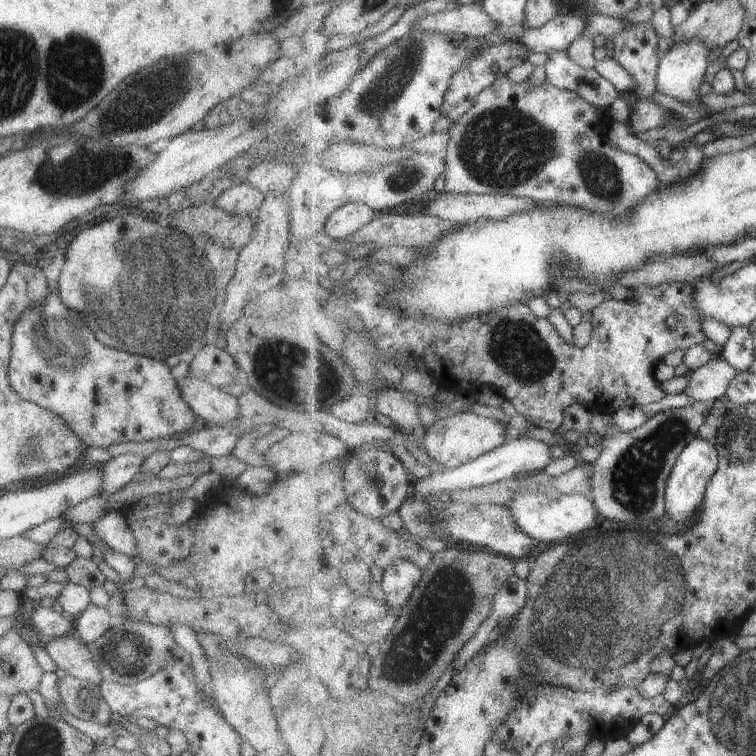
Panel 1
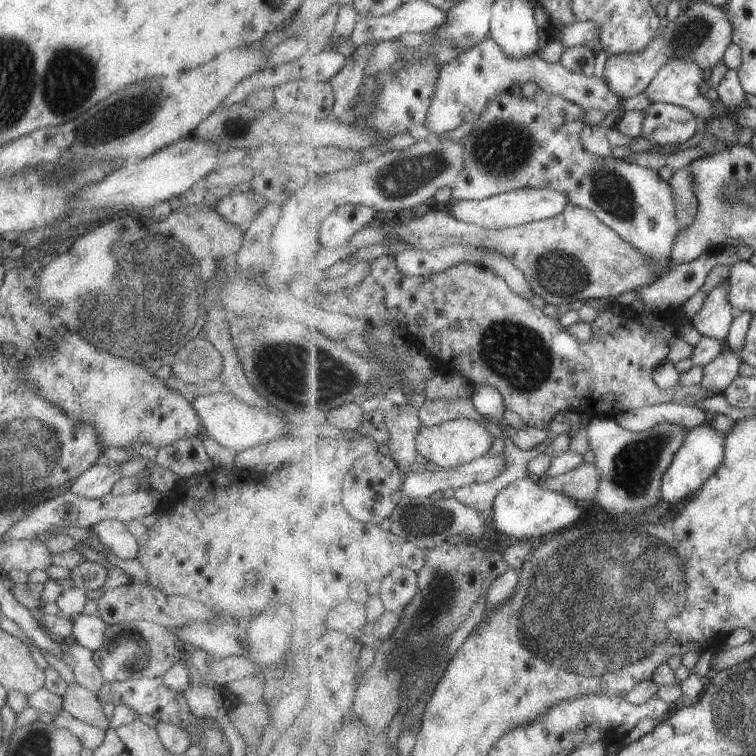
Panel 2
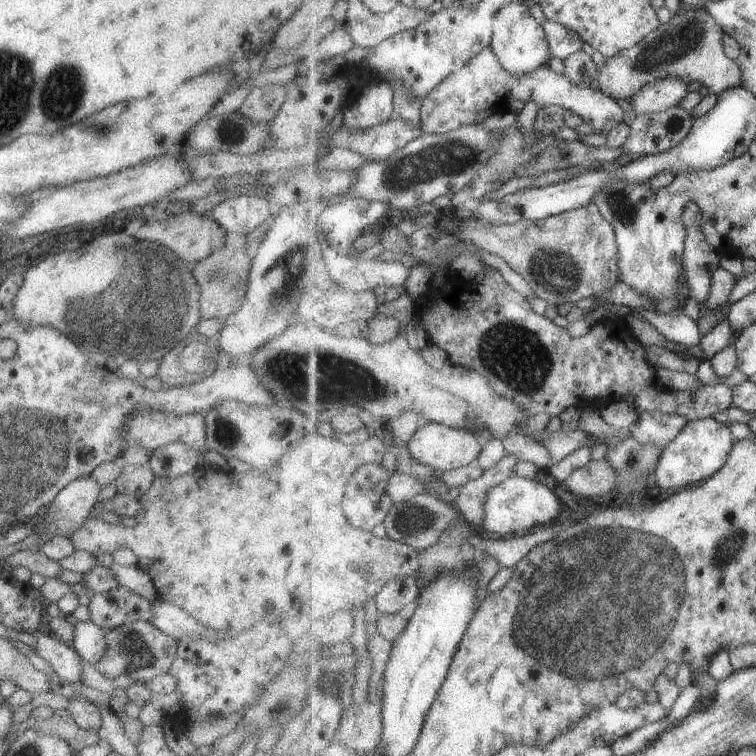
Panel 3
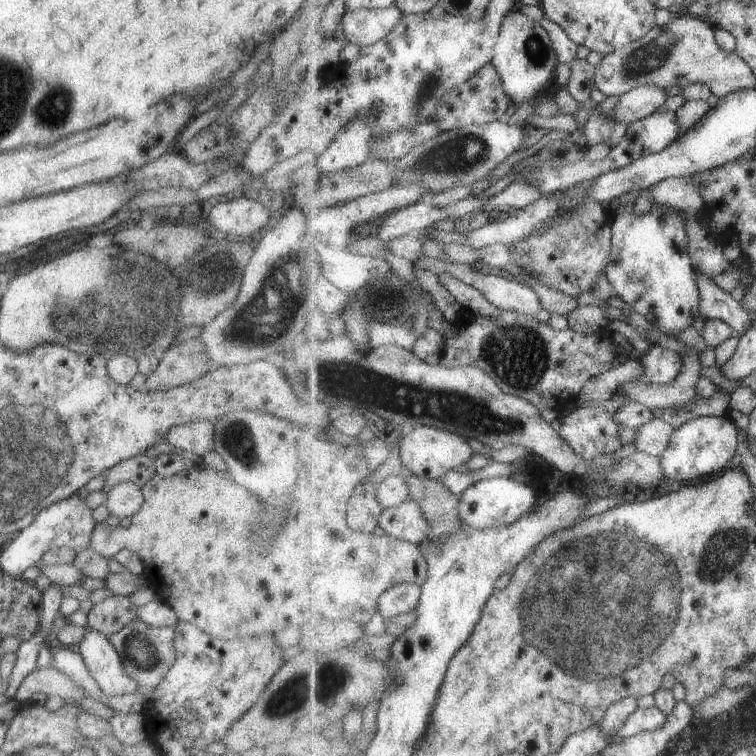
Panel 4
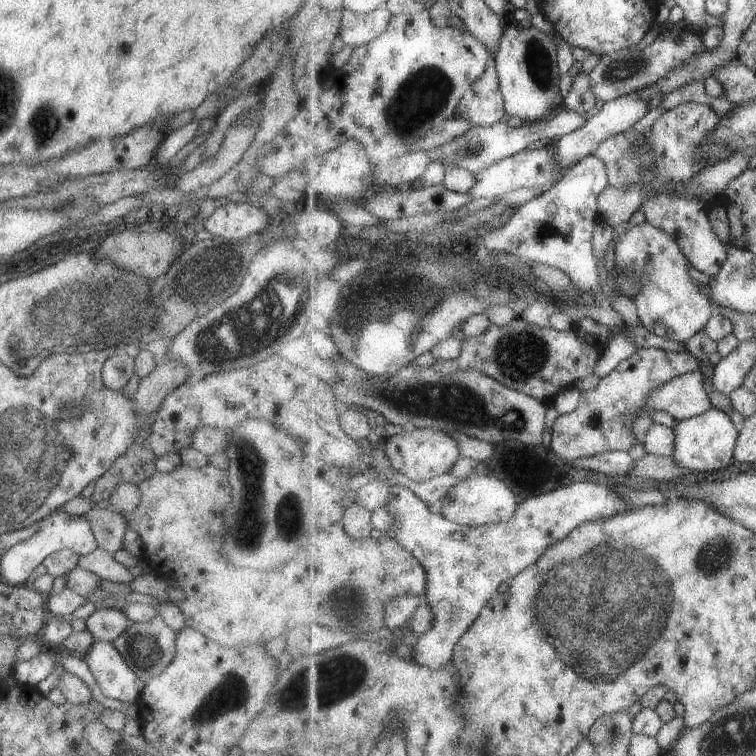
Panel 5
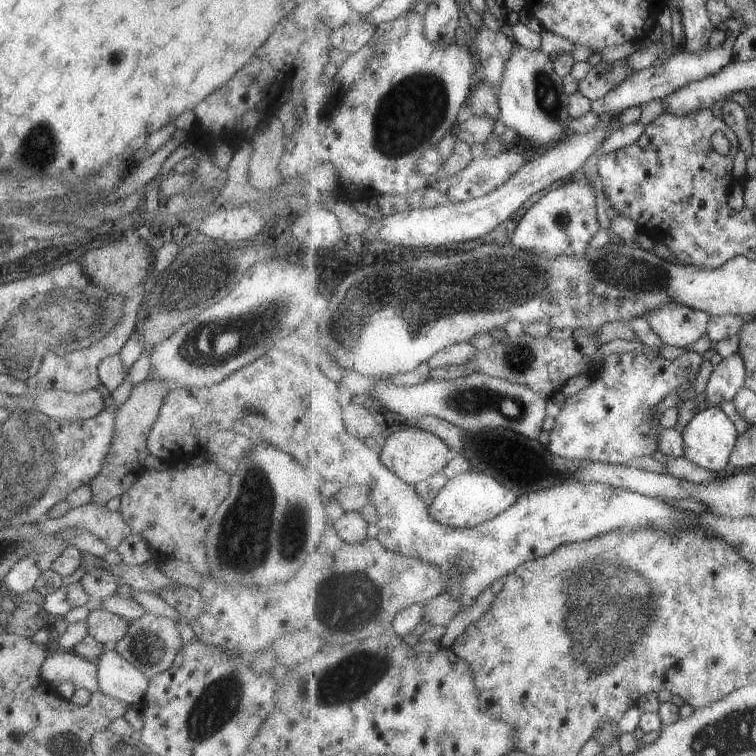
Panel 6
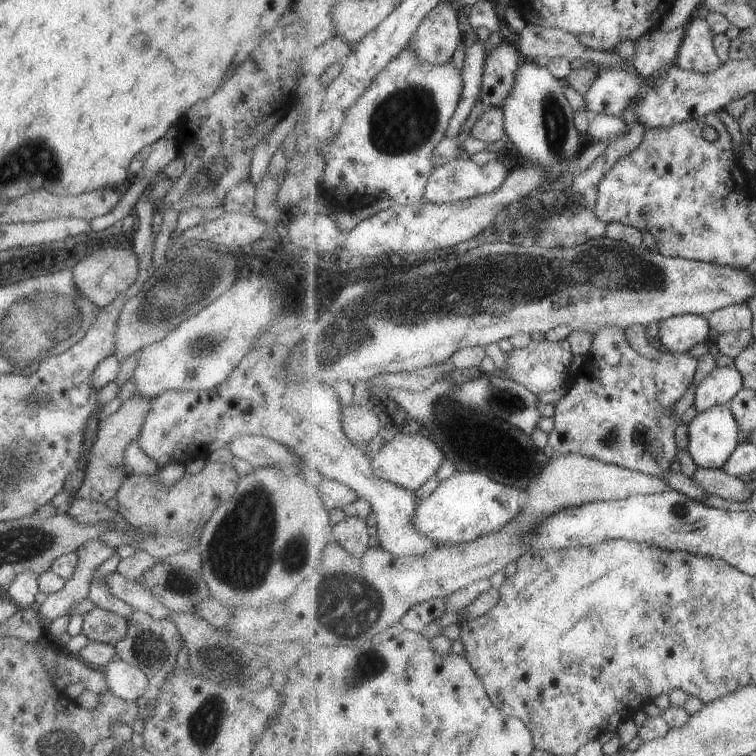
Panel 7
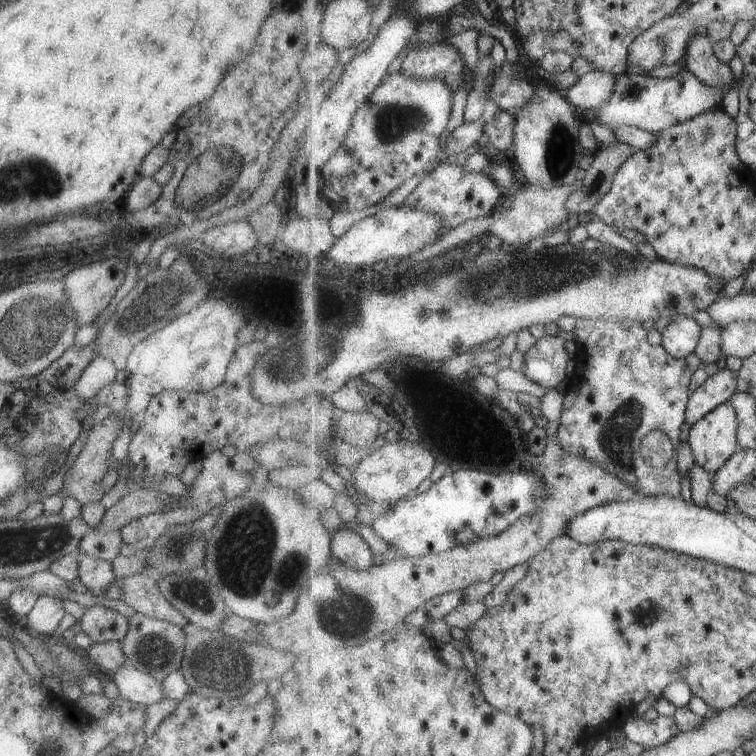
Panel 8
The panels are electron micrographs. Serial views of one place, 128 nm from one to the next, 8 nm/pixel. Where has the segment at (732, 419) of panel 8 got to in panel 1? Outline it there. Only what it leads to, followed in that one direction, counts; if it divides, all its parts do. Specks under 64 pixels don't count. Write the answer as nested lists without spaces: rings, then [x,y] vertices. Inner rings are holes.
[[[696,438],[681,452],[673,467],[666,488],[666,508],[670,517],[678,524],[693,520],[693,512],[700,512],[705,500],[707,485],[719,470],[721,457],[714,442]]]

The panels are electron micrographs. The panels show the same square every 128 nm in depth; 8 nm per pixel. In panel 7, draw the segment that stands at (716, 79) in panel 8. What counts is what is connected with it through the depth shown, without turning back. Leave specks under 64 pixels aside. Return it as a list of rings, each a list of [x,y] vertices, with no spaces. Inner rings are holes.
[[[699,12],[687,26],[687,32],[679,50],[677,63],[685,70],[709,74],[722,66],[714,43],[714,31],[705,13]]]

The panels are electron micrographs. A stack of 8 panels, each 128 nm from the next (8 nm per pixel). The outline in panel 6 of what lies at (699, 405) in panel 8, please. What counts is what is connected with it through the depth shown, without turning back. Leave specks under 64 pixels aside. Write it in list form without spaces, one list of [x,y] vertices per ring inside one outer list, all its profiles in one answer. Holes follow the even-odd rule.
[[[741,352],[724,357],[713,368],[701,397],[713,404],[713,407],[720,407],[721,404],[734,400],[739,391],[746,386],[747,377],[747,362]]]

